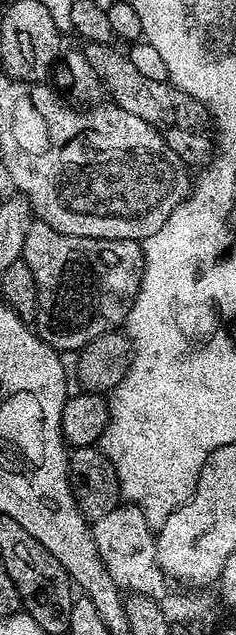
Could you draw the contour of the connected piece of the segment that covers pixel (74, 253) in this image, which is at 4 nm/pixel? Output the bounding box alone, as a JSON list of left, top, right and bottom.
[22,220,145,351]

